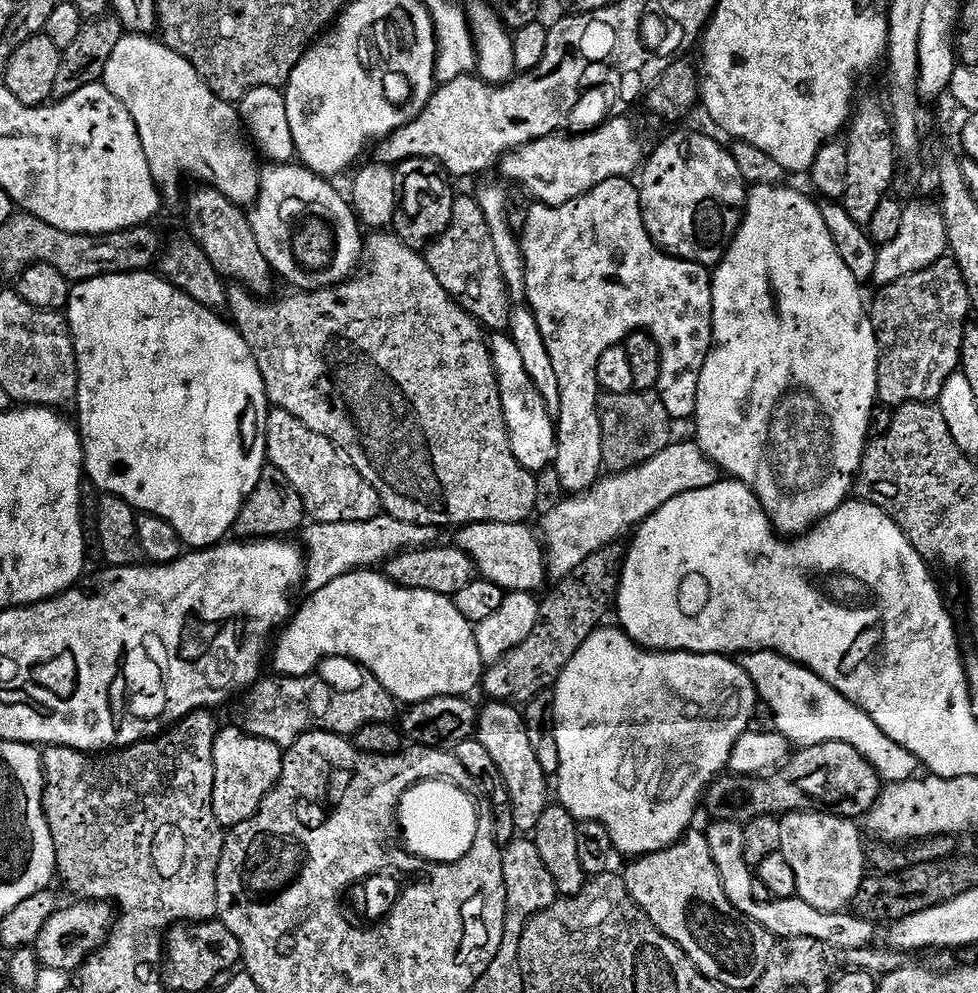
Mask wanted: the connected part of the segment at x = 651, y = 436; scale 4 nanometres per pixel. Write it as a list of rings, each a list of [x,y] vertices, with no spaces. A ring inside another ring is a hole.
[[[659,391],[605,395],[600,402],[602,426],[602,458],[609,473],[625,472],[637,468],[642,462],[654,458],[667,444],[673,443],[674,421],[666,414]]]

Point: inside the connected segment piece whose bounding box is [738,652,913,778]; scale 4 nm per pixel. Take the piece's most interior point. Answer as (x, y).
(807, 710)

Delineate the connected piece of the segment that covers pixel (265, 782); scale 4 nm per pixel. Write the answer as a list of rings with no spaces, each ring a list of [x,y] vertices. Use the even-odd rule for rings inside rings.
[[[226,726],[221,727],[214,742],[212,813],[224,830],[231,830],[250,819],[282,774],[284,752],[280,747],[276,745],[275,748],[268,748],[268,741],[265,744],[256,744],[257,737],[246,732],[240,736],[242,731],[237,728],[235,732],[230,732]]]

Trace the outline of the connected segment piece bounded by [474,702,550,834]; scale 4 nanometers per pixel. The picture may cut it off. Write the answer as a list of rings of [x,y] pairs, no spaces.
[[[488,702],[485,705],[478,712],[475,739],[486,746],[490,758],[494,758],[494,766],[498,766],[499,783],[503,784],[512,803],[517,833],[535,833],[538,818],[542,818],[550,803],[550,777],[543,772],[537,755],[530,746],[523,711],[515,704]]]

